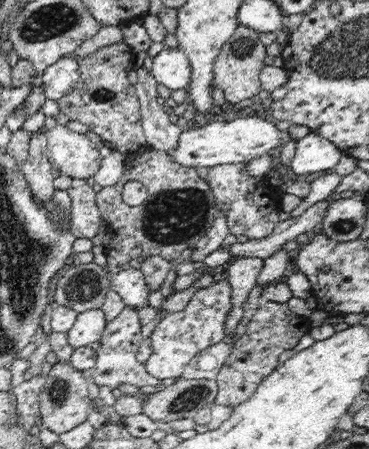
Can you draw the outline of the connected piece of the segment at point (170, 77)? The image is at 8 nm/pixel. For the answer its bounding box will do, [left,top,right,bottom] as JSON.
[151,46,191,90]

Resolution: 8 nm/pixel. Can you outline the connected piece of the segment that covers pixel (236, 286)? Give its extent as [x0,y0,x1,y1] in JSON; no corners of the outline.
[223,258,263,338]

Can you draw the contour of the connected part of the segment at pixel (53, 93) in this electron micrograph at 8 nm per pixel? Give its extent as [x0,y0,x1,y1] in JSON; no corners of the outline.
[40,55,80,101]

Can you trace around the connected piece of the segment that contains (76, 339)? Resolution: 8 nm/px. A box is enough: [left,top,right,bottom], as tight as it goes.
[66,309,106,350]

